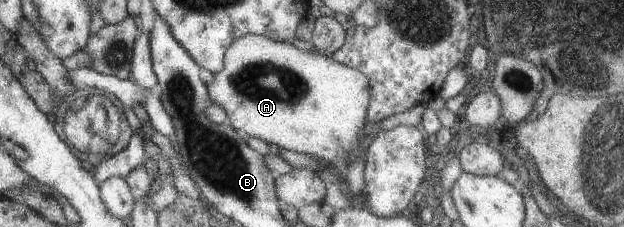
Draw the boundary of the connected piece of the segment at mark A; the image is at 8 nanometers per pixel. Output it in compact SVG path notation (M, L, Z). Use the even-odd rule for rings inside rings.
M244 35L237 38L224 55L224 68L214 75L214 84L207 86L213 104L221 106L230 119L231 126L279 148L302 152L319 158L325 168L333 167L339 174L351 206L370 207L364 195L353 194L346 180L349 162L360 152L360 140L369 136L365 128L366 114L371 97L369 78L357 68L347 67L317 51L304 51L291 42L273 41L262 35Z

